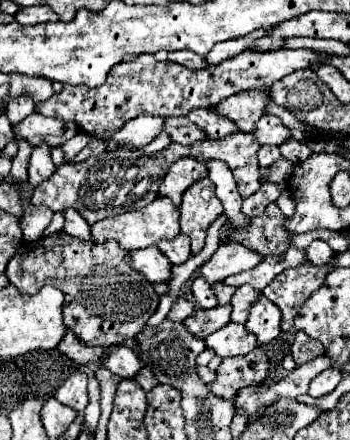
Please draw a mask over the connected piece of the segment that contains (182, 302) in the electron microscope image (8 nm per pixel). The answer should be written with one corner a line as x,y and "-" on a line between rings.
179,297
168,313
168,318
171,319
171,321
183,321
185,317
189,317
193,311
195,311
193,303
187,301
187,299

